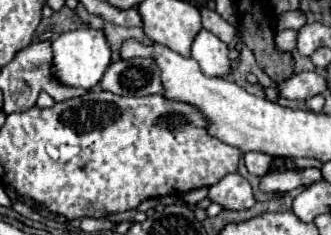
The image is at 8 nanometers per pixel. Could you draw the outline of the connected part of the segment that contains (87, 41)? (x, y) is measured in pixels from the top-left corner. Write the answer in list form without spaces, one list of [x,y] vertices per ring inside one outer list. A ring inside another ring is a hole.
[[[82,25],[82,27],[76,27],[72,31],[62,33],[54,41],[52,51],[54,51],[56,77],[64,85],[82,87],[82,89],[92,89],[96,83],[100,83],[104,71],[112,63],[112,47],[110,47],[104,31],[102,29],[94,29],[90,25]]]

